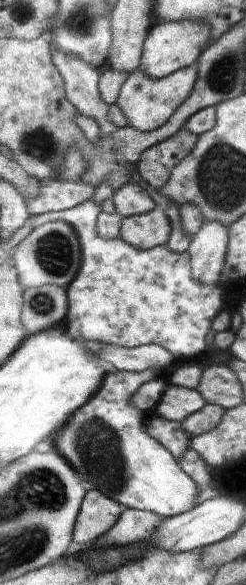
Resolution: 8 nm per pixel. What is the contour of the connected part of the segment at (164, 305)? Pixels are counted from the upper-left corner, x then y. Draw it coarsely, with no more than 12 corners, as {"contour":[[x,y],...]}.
{"contour":[[88,200],[33,215],[81,241],[70,331],[105,344],[206,349],[224,305],[189,251],[138,249],[97,231]]}

